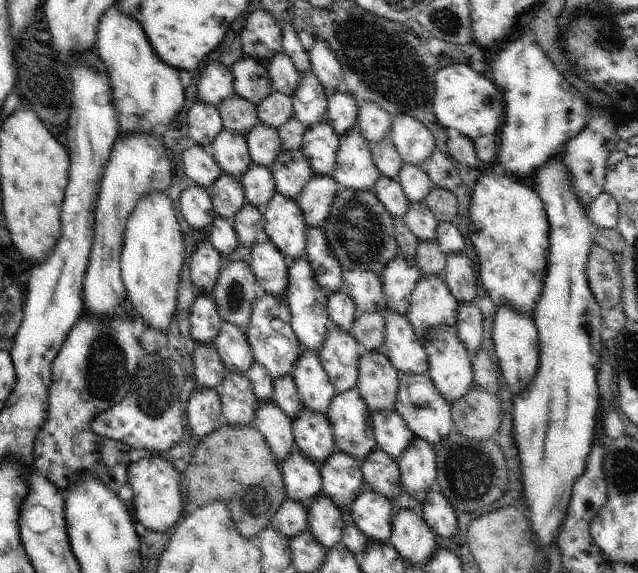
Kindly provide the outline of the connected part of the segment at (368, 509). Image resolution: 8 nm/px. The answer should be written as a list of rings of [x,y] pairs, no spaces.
[[[365,484],[346,514],[367,535],[369,541],[389,543],[394,517],[391,509],[393,507],[387,497],[375,493]]]

